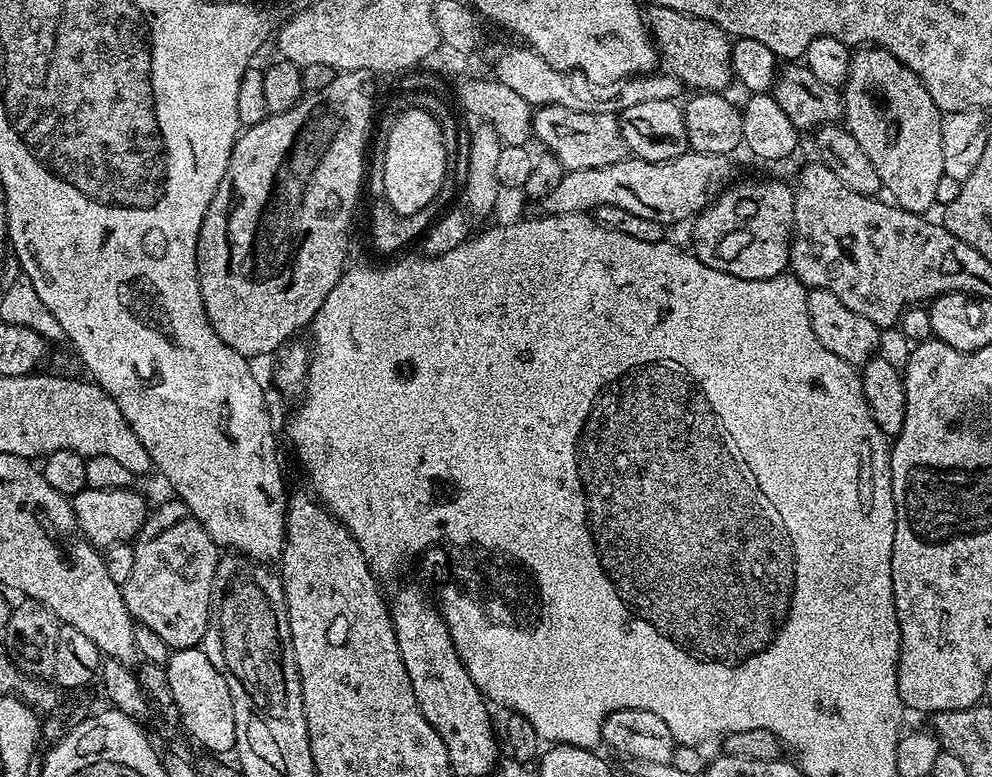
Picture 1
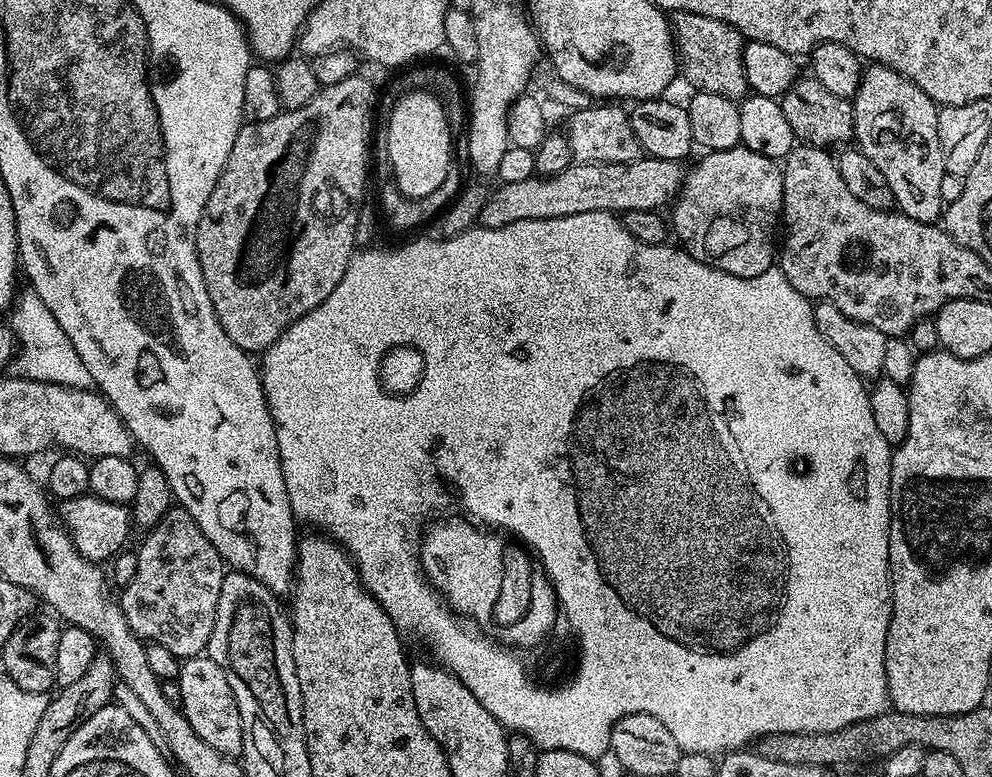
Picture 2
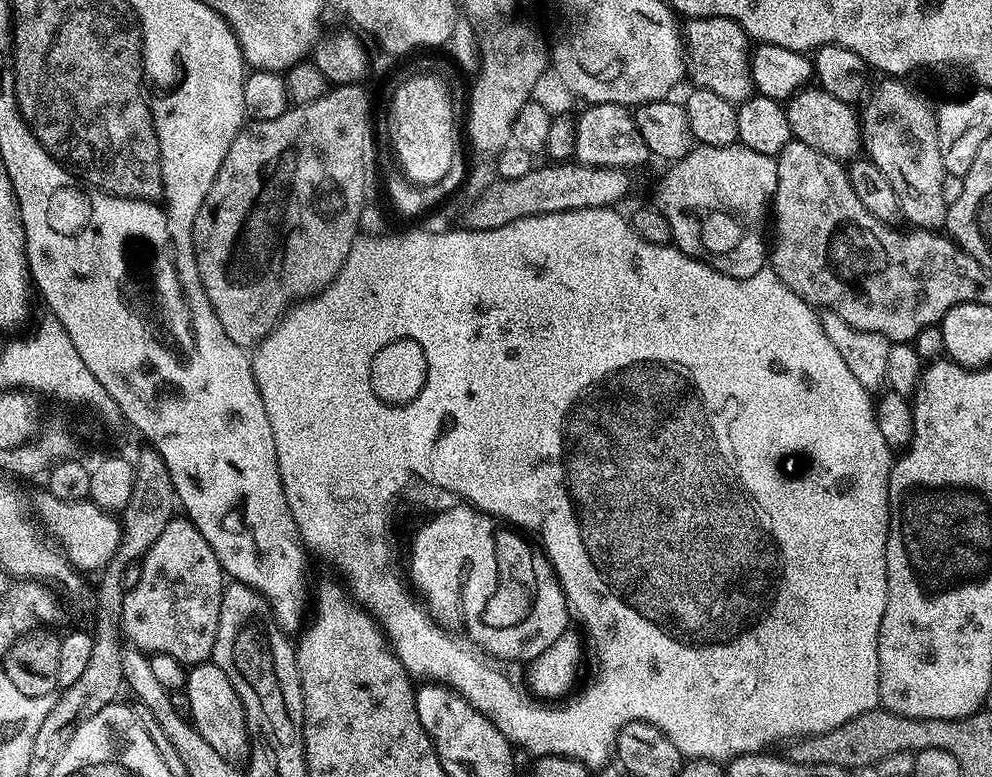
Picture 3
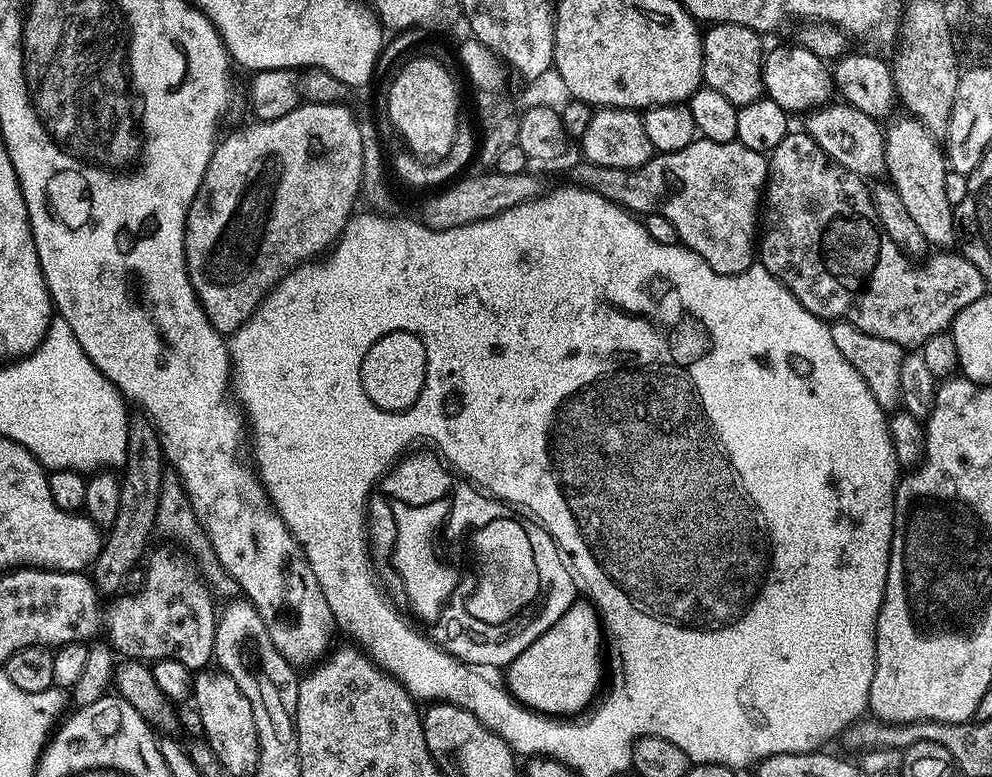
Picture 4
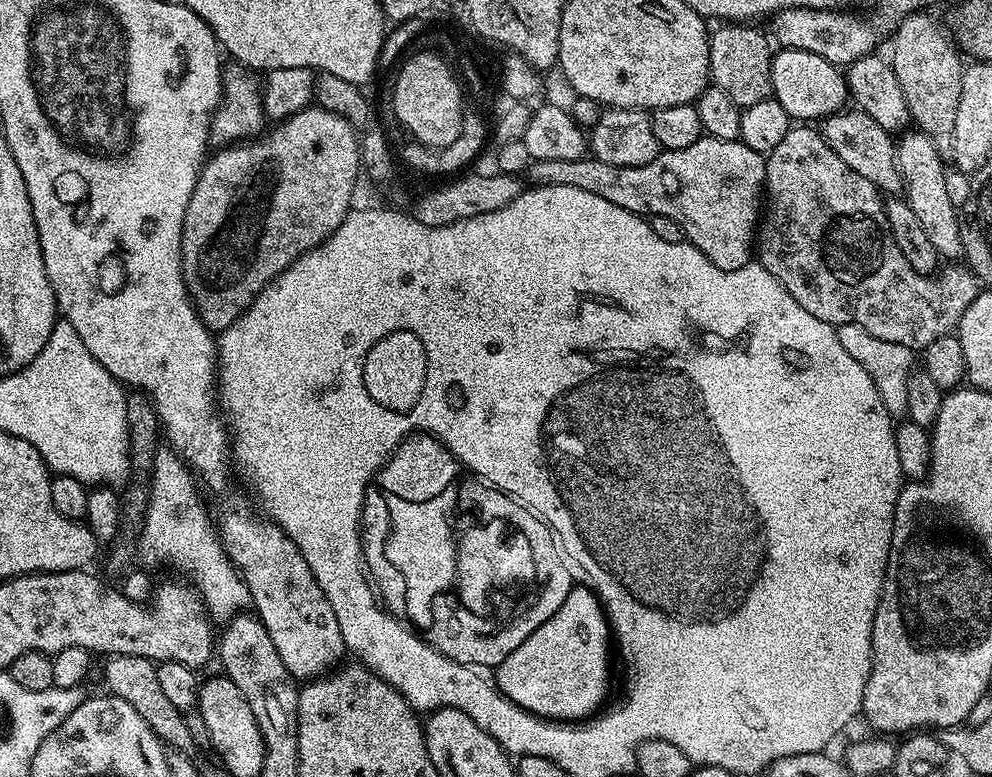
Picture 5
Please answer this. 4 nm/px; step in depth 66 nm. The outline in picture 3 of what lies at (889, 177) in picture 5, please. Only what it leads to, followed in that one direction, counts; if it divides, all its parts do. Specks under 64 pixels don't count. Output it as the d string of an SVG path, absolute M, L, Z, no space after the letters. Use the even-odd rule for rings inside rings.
M805 86L787 101L784 113L790 122L793 137L806 142L806 146L814 146L814 150L841 162L851 161L861 155L861 117L853 105L834 98L834 94L825 92L819 86Z

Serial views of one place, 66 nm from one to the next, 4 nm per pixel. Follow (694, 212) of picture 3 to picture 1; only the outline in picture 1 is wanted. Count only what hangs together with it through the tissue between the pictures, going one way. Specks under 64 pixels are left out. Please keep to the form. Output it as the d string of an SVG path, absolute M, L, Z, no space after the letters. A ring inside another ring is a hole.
M780 180L732 182L695 217L690 248L701 262L722 274L769 280L789 267L795 223L794 192L789 185Z

